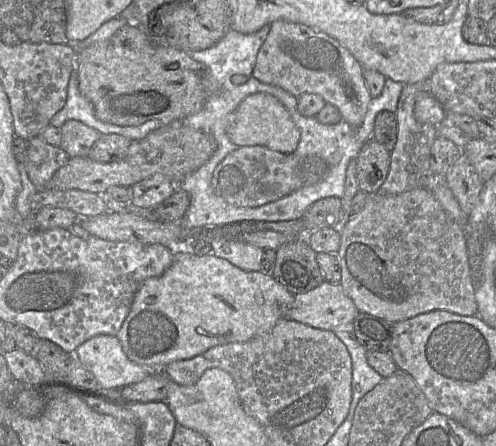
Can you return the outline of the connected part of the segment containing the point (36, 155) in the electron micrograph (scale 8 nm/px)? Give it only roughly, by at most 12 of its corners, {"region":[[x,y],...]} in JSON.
{"region":[[39,136],[28,140],[26,171],[46,189],[68,160],[61,148]]}

